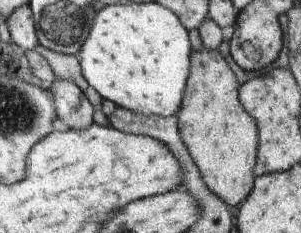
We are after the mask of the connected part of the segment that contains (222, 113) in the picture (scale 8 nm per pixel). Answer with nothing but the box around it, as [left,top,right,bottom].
[176,50,257,205]

